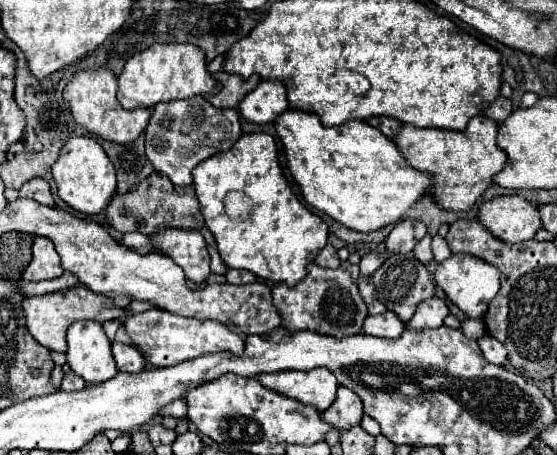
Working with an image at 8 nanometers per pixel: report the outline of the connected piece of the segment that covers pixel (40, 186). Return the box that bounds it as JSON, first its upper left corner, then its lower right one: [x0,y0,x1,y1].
[19,178,53,206]

